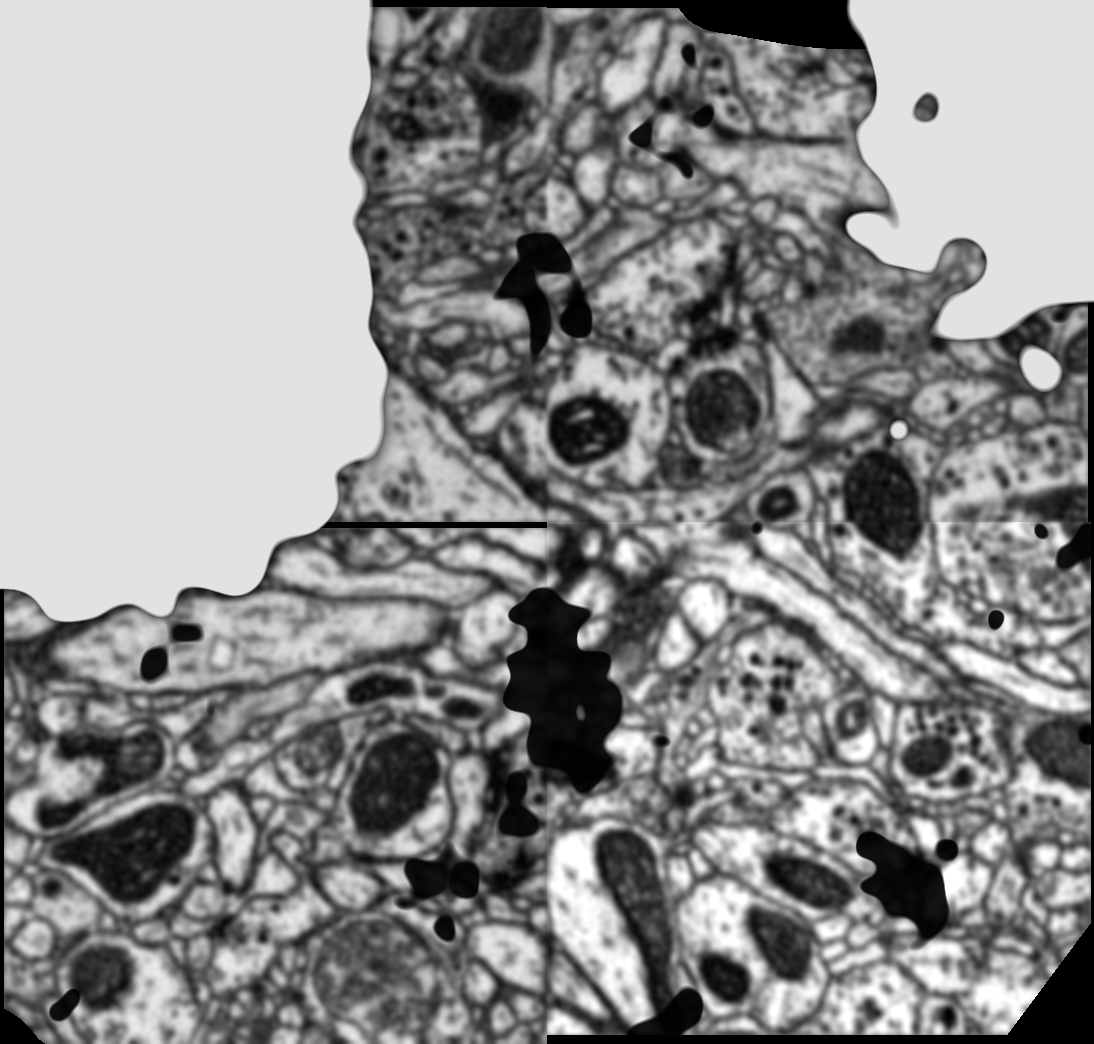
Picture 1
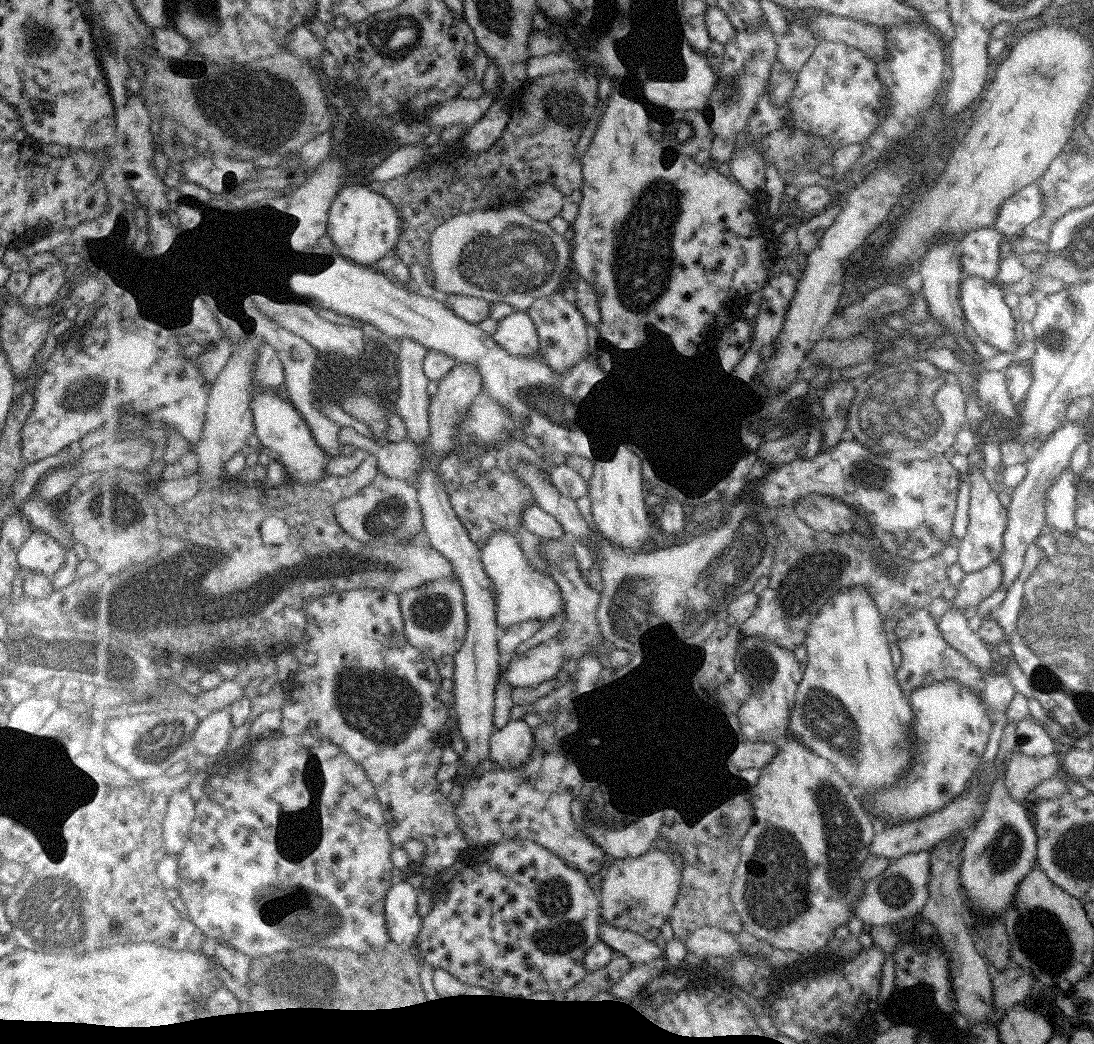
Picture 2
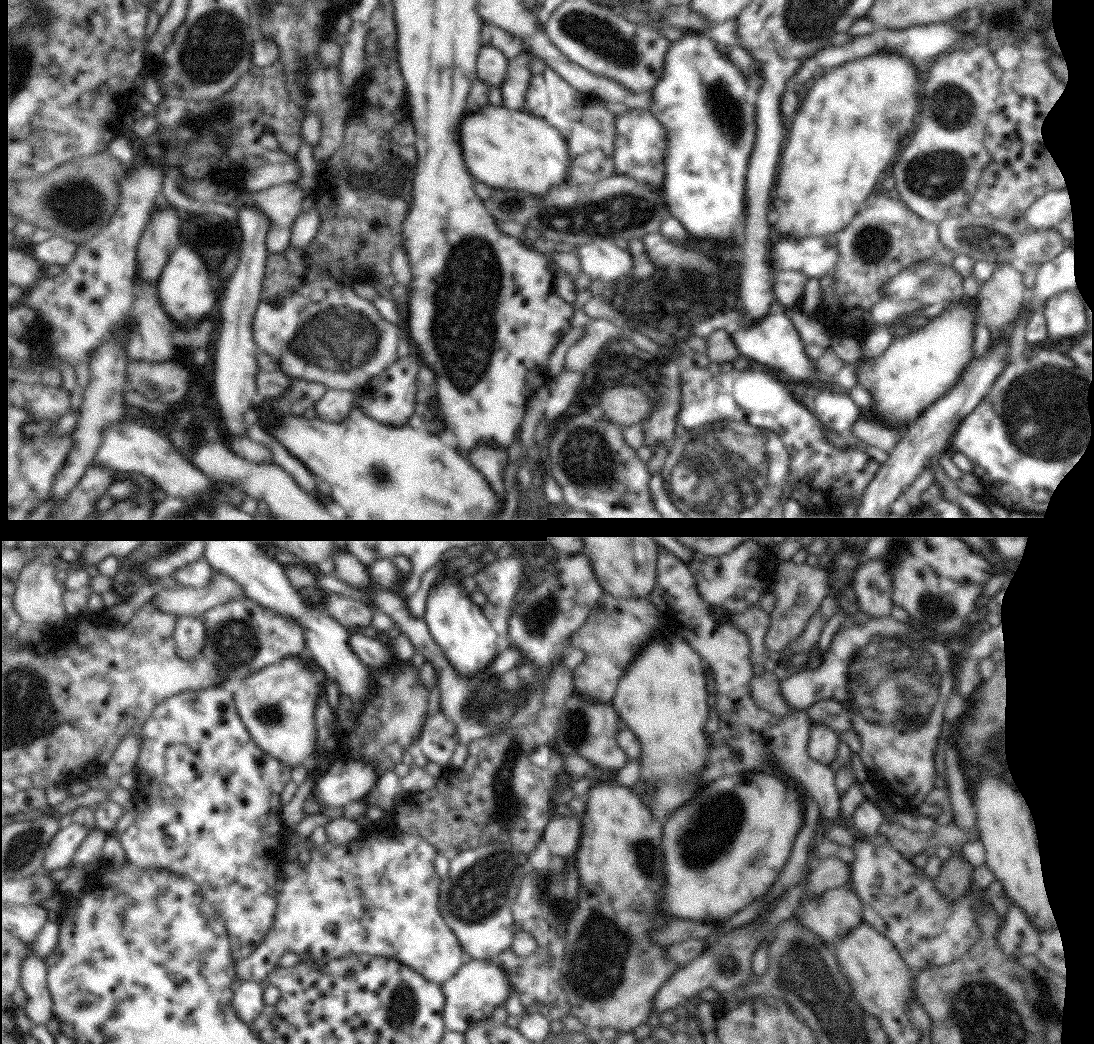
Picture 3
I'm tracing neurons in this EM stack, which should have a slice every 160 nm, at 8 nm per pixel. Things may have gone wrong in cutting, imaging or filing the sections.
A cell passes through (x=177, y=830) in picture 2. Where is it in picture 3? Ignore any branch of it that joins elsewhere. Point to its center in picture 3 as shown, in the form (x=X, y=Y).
(x=39, y=1010)

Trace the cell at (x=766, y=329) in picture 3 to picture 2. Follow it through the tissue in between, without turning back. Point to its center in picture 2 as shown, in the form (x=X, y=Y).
(x=982, y=305)

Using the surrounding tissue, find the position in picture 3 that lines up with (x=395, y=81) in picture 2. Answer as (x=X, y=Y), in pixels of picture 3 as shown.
(x=209, y=169)

